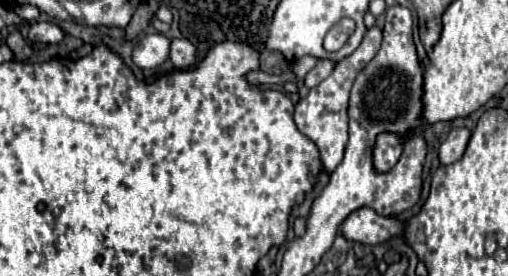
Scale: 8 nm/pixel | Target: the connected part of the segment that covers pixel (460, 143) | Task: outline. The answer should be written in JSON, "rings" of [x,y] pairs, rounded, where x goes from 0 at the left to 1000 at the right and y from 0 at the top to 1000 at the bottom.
{"rings":[[[906,460],[906,467],[890,467],[886,489],[878,496],[878,511],[866,525],[862,540],[862,576],[866,576],[866,598],[886,598],[894,583],[902,583],[921,525],[921,504],[925,504],[925,475],[917,460]]]}

